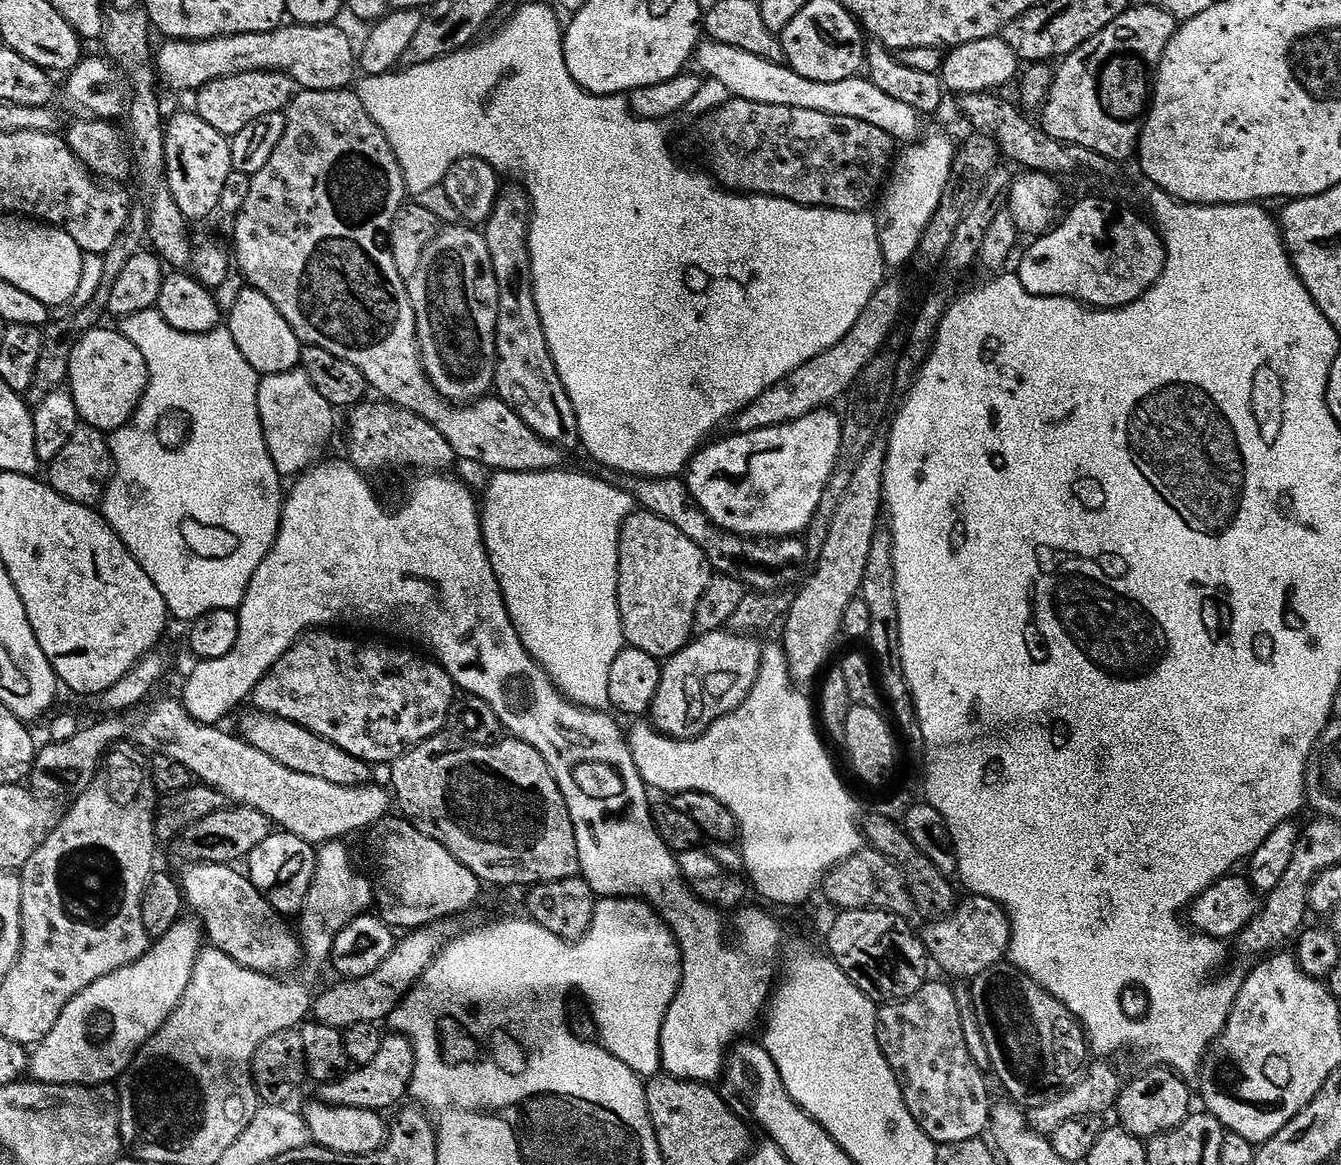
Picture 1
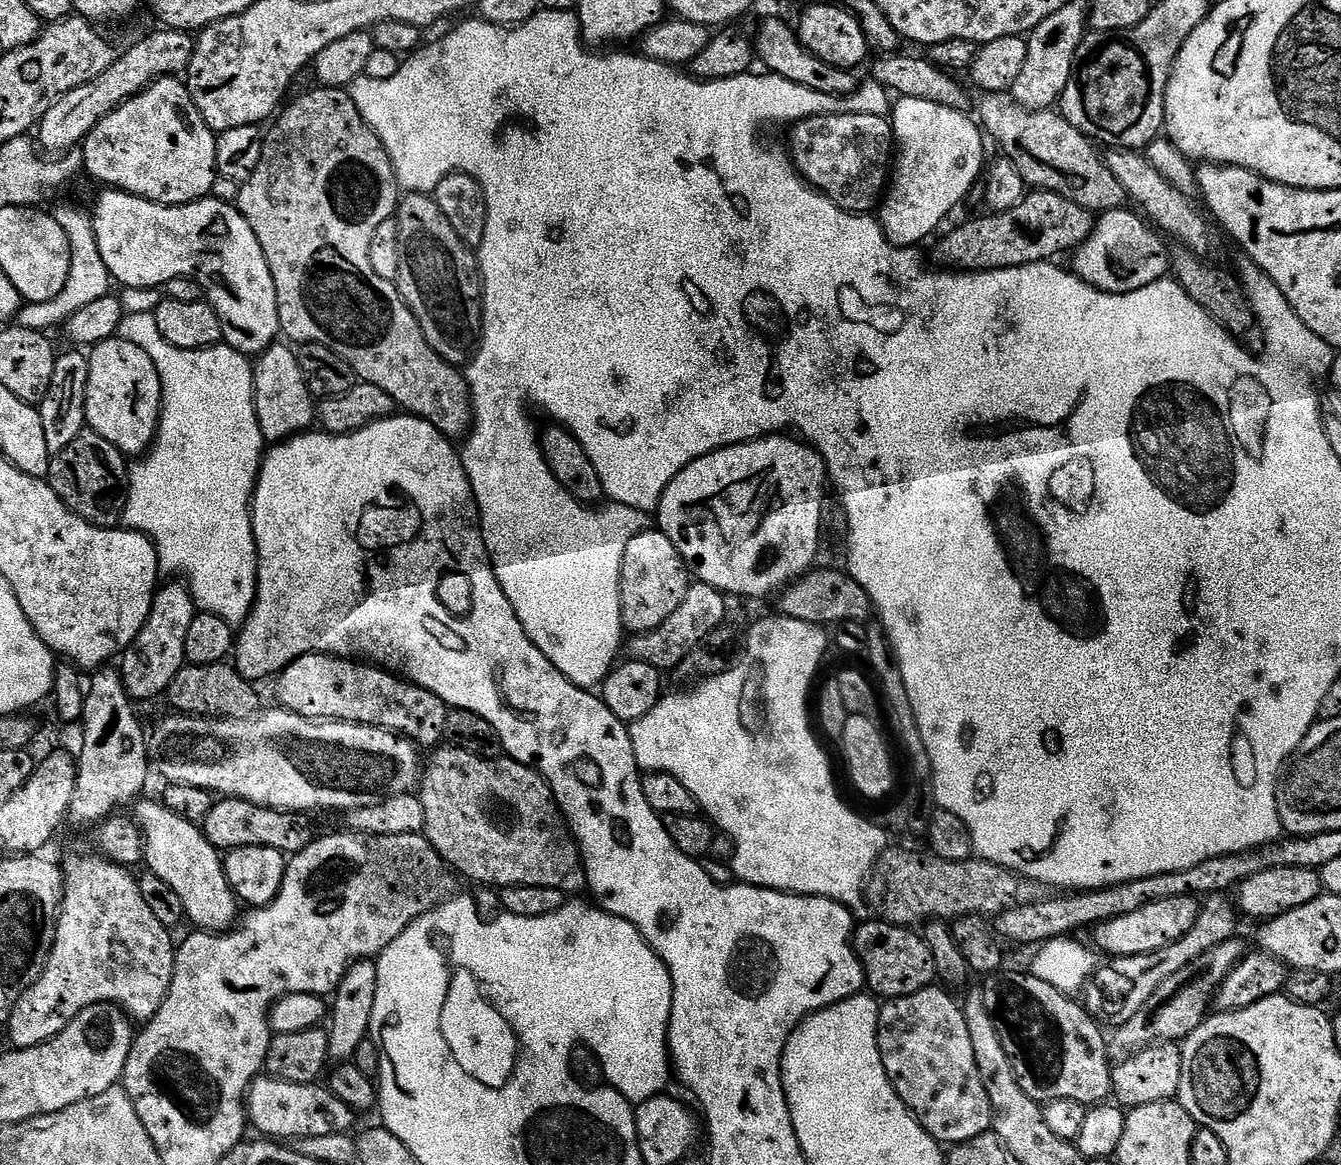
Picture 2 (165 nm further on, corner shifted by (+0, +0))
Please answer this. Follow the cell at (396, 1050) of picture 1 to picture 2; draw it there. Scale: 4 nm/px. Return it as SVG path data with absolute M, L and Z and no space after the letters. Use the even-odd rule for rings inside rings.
M257 1078L252 1081L251 1088L248 1089L246 1097L246 1112L250 1117L250 1124L260 1132L265 1132L265 1137L280 1138L276 1136L292 1136L291 1138L304 1139L306 1137L325 1136L335 1132L347 1133L348 1127L352 1124L354 1109L336 1096L331 1087L323 1083L314 1084L287 1084L284 1080L274 1080L271 1078Z

